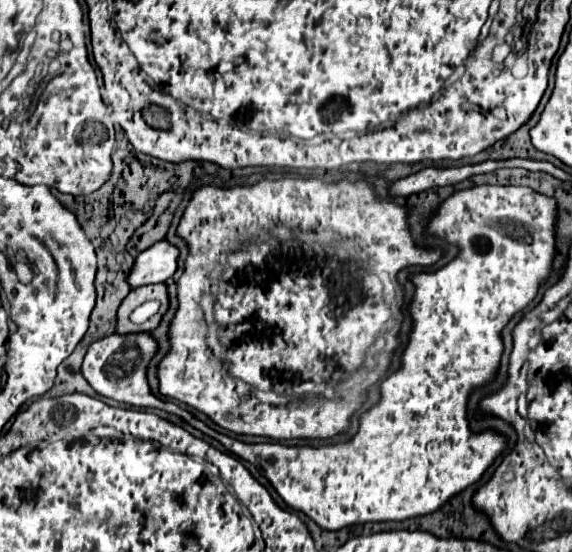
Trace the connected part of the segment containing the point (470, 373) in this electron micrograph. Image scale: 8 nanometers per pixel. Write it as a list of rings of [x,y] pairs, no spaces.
[[[481,185],[453,193],[429,221],[427,231],[449,243],[457,243],[461,253],[439,271],[413,275],[417,289],[409,311],[415,323],[409,345],[401,357],[403,365],[397,373],[381,383],[381,403],[361,415],[359,433],[347,443],[323,447],[285,447],[281,443],[247,445],[207,427],[203,421],[195,419],[189,411],[177,407],[175,403],[159,401],[151,395],[147,385],[147,363],[157,349],[149,333],[127,337],[109,335],[91,343],[83,359],[81,373],[95,389],[95,393],[119,403],[127,403],[131,407],[161,409],[173,413],[204,435],[219,441],[233,455],[261,467],[281,499],[291,509],[309,515],[323,529],[335,531],[367,521],[403,521],[433,513],[455,493],[479,481],[495,457],[505,449],[503,435],[497,435],[495,431],[469,431],[467,397],[477,385],[483,385],[495,377],[503,353],[499,337],[501,329],[509,323],[511,315],[533,301],[539,285],[551,273],[555,251],[555,201],[531,191],[529,187]]]

